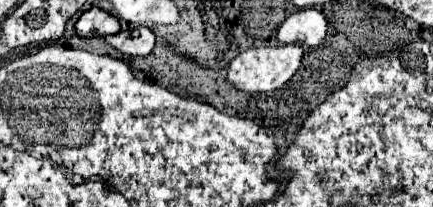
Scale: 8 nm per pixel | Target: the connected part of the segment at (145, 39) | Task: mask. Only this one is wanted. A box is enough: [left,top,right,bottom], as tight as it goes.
[105,26,155,56]

